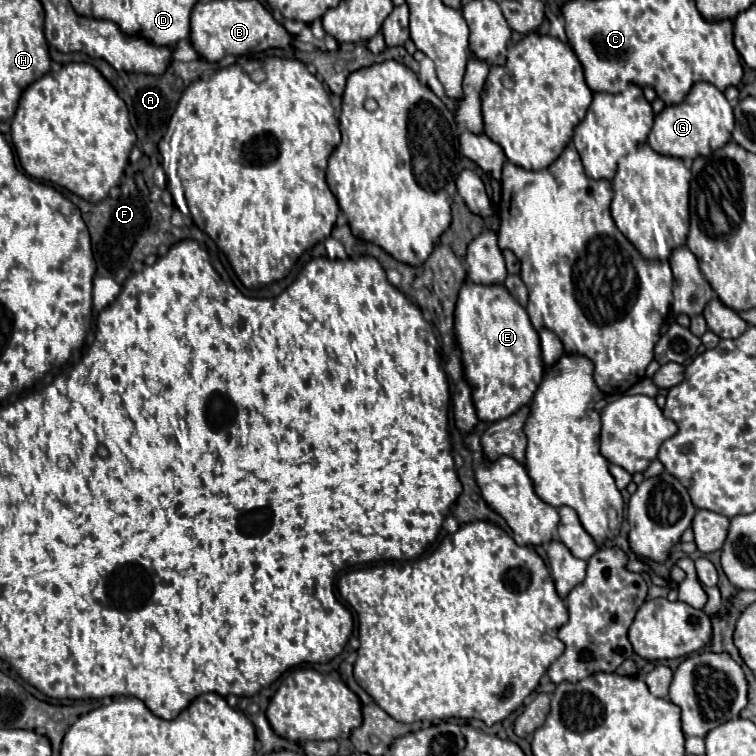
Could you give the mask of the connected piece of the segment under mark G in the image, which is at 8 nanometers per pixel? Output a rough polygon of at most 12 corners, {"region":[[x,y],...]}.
{"region":[[696,82],[656,116],[648,146],[690,162],[732,138],[724,94]]}

